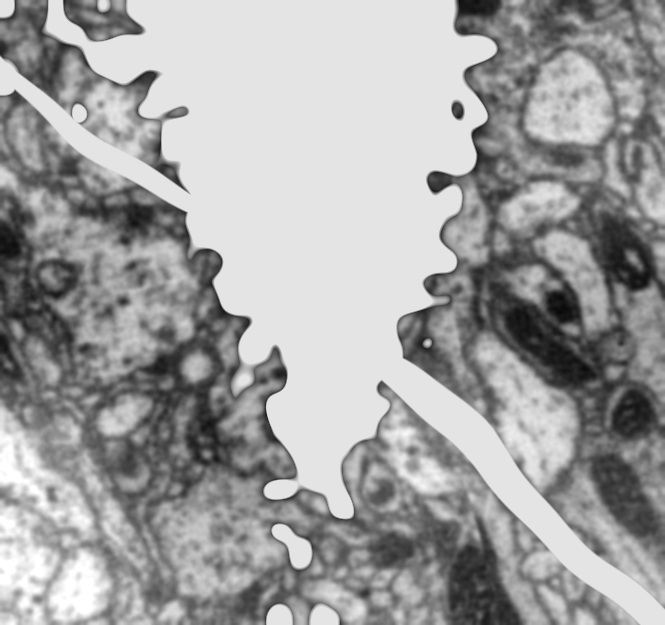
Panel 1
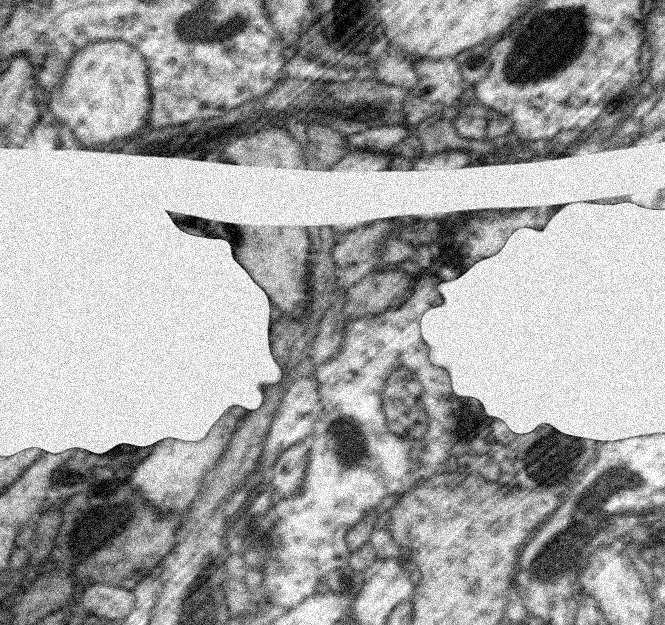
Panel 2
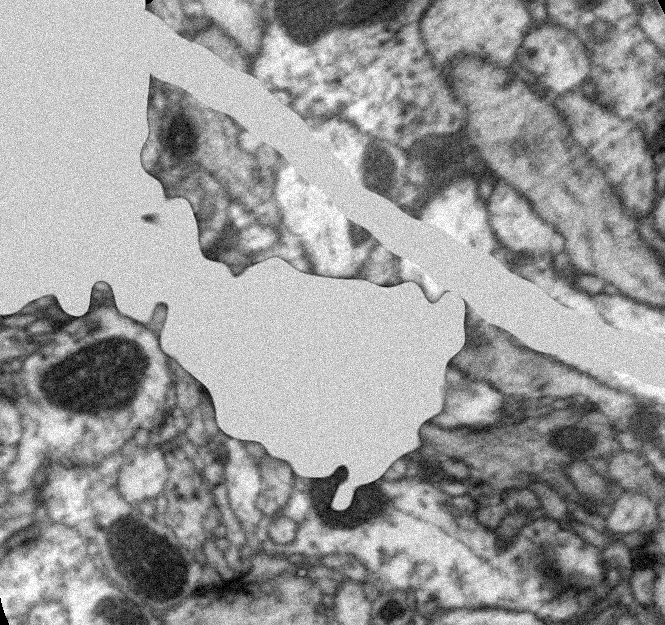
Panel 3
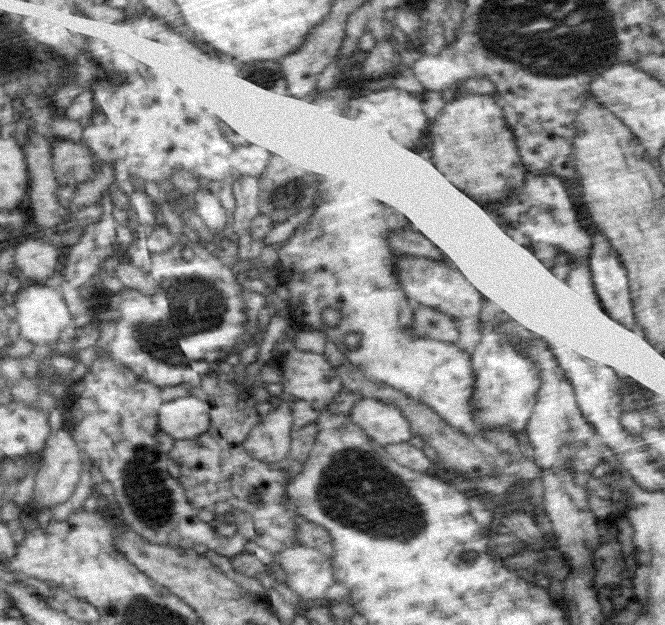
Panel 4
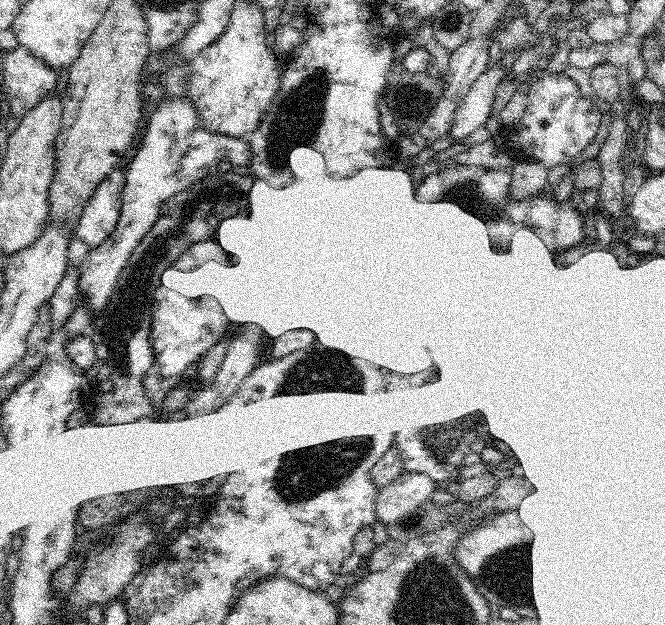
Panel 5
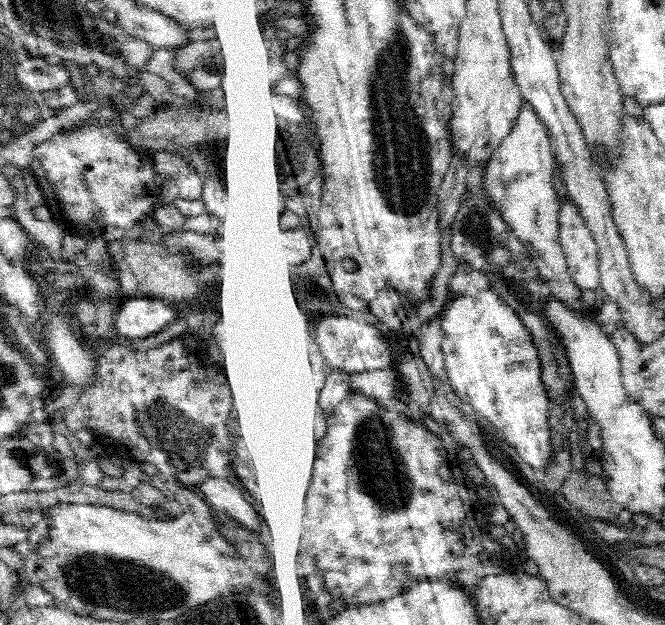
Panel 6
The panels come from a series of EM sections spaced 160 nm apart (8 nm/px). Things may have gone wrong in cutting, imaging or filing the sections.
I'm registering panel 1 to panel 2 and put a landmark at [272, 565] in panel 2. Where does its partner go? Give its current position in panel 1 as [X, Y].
[407, 561]

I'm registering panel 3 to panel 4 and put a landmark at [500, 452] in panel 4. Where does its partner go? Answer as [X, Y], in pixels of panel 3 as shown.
[455, 414]

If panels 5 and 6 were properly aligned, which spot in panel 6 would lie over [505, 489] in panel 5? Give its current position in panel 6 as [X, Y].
[135, 496]

